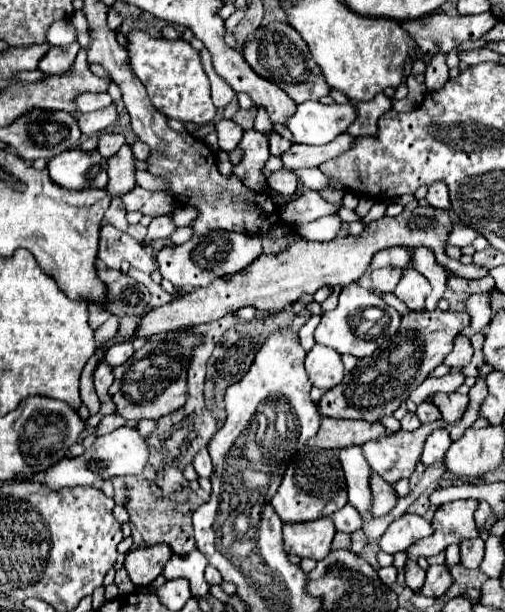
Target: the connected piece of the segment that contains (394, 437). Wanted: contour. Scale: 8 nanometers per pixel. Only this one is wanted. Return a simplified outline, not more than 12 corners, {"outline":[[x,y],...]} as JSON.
{"outline":[[444,421],[362,445],[374,473],[390,485],[408,479],[424,439]]}

